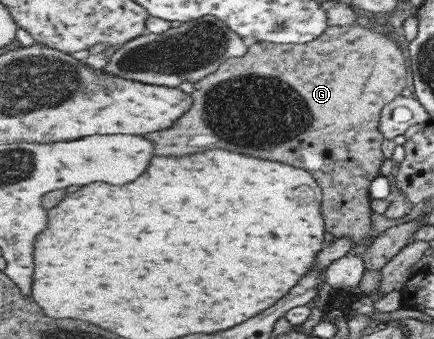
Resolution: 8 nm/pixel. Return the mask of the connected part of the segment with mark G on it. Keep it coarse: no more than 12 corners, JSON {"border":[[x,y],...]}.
{"border":[[394,39],[249,44],[148,134],[312,172],[327,232],[376,240]]}

